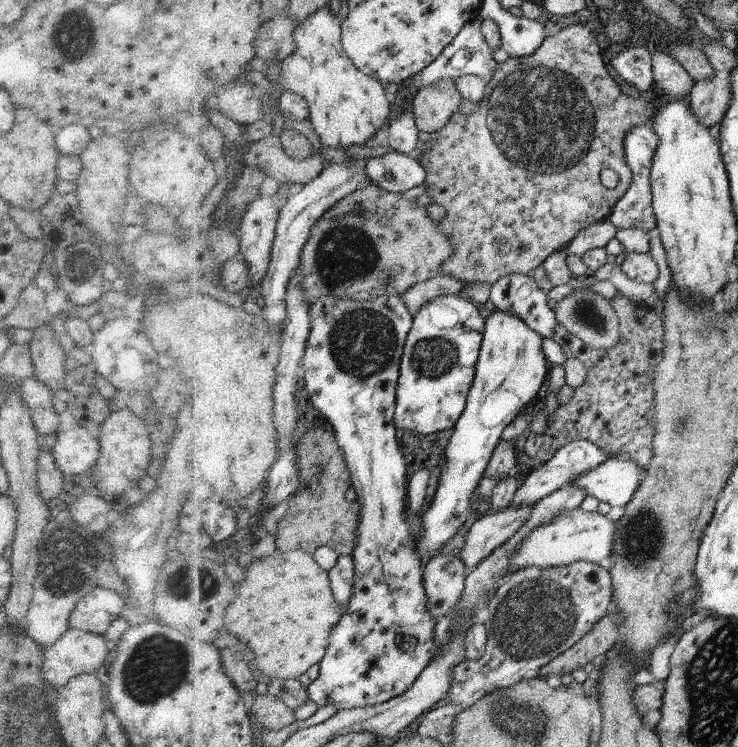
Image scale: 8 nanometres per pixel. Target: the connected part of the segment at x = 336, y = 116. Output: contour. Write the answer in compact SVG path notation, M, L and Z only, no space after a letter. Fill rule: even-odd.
M326 6L296 28L298 48L286 60L278 83L285 92L300 94L308 100L313 129L322 143L344 149L368 144L377 132L385 129L394 114L393 98L386 92L386 86L358 68L345 50L343 23L338 16Z

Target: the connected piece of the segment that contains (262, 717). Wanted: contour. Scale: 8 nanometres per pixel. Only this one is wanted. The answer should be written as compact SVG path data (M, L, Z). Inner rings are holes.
M260 696L251 708L251 714L266 729L278 731L296 722L296 712L278 696Z

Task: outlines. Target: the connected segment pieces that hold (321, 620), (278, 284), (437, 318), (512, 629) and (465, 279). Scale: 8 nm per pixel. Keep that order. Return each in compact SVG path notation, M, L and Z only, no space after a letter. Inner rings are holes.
M296 550L275 552L271 556L251 560L245 570L244 580L237 584L238 599L226 614L228 632L238 636L255 654L258 669L272 679L300 679L306 672L321 663L328 655L334 630L346 614L346 608L338 602L334 594L330 572L322 568L317 558L306 552Z
M351 158L348 164L332 163L328 165L318 178L304 186L302 191L293 195L291 200L282 207L270 271L264 280L262 288L259 289L259 293L266 303L262 313L272 326L276 326L276 328L285 326L289 318L288 288L290 288L292 278L298 274L298 270L301 270L304 248L306 248L308 240L312 238L314 226L317 226L318 222L326 216L326 212L330 208L334 208L340 200L345 200L370 182L368 161Z
M460 294L439 295L415 317L401 365L397 391L398 428L418 436L454 429L468 406L474 364L480 360L484 320L478 308Z
M580 560L578 563L566 564L566 566L558 566L553 568L538 568L538 566L530 566L530 568L522 568L514 574L508 574L505 580L499 585L496 591L491 594L491 599L488 604L488 620L486 620L487 631L487 644L485 647L484 656L480 660L462 660L461 664L458 664L453 671L453 683L448 695L445 697L452 704L460 704L464 708L473 707L478 701L485 698L492 692L513 687L514 684L521 683L523 679L532 679L537 676L546 664L549 664L552 660L557 659L564 652L569 651L574 647L574 644L578 643L578 640L583 639L586 635L593 630L592 626L596 622L600 623L600 620L608 614L608 606L610 606L610 574L600 567L597 563L589 562L588 560Z
M566 26L559 30L558 34L548 36L545 43L538 48L537 52L530 56L517 58L510 56L504 62L499 61L496 64L496 70L492 74L492 79L486 84L485 99L483 99L471 114L464 116L460 113L454 114L450 121L438 132L432 134L432 139L427 144L422 144L418 150L410 153L412 158L418 158L419 162L428 170L428 192L430 198L434 199L446 210L446 216L439 223L439 230L442 230L450 244L452 244L452 256L442 264L442 276L448 274L463 284L473 282L496 283L496 280L508 276L508 274L531 275L536 267L544 262L557 251L563 250L568 246L568 242L574 239L583 229L586 229L596 222L602 222L613 212L613 208L620 202L620 198L629 191L630 184L633 181L633 173L625 160L625 139L626 134L634 126L651 126L654 108L650 100L644 98L644 94L638 98L630 98L620 92L618 84L606 70L598 42L594 34L588 30L588 26ZM610 169L618 174L618 186L615 188L606 188L600 180L602 170Z

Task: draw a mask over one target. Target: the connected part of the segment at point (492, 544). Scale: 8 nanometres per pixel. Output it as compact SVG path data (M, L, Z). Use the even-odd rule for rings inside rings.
M533 506L522 508L507 507L502 511L490 511L485 517L476 520L466 536L466 544L460 552L466 568L472 570L492 552L514 536L522 524L530 518Z

